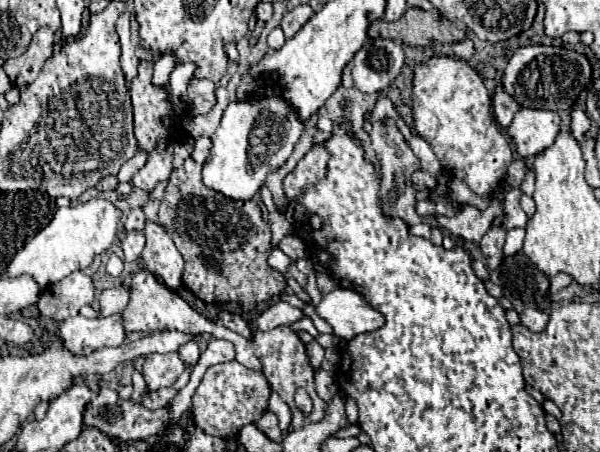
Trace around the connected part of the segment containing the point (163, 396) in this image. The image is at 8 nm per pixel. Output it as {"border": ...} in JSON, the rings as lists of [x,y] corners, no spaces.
{"border":[[[186,368],[186,370],[182,372],[182,376],[180,376],[170,388],[160,388],[160,390],[154,390],[154,392],[146,392],[146,396],[144,396],[144,400],[142,400],[142,406],[148,408],[148,410],[158,410],[158,408],[162,408],[168,400],[172,400],[172,398],[180,392],[180,388],[184,388],[184,384],[188,384],[188,380],[190,380],[190,370],[192,370],[192,368]]]}

